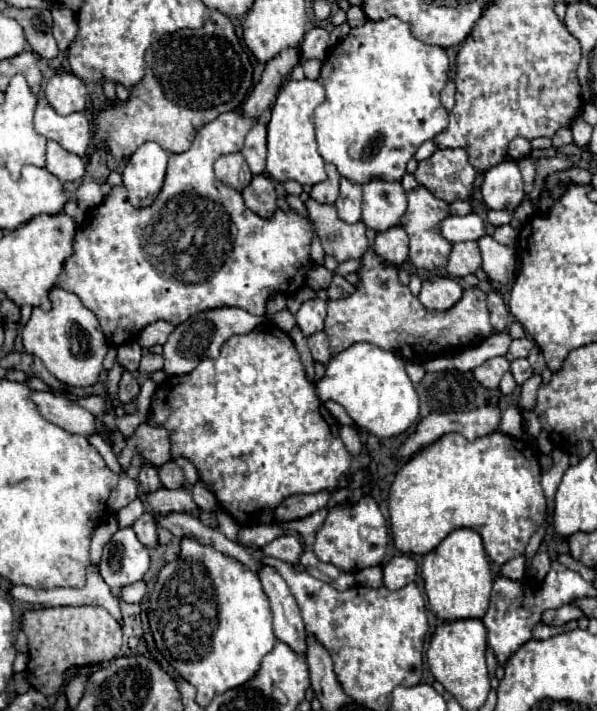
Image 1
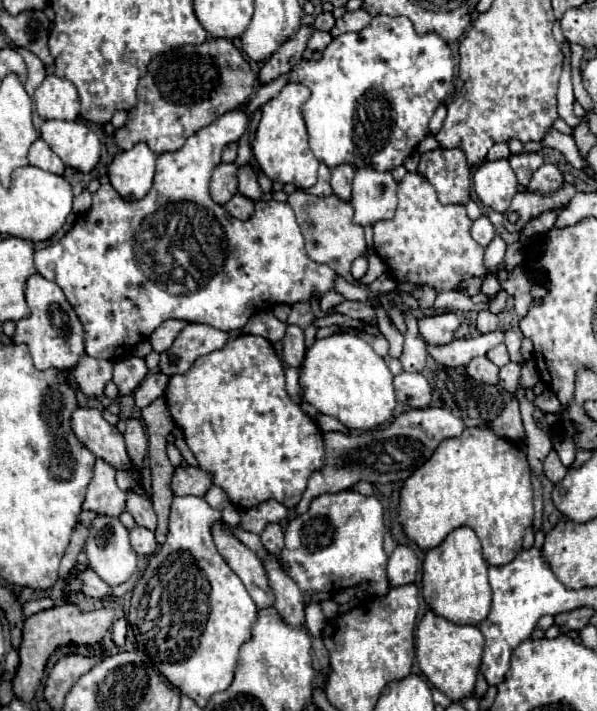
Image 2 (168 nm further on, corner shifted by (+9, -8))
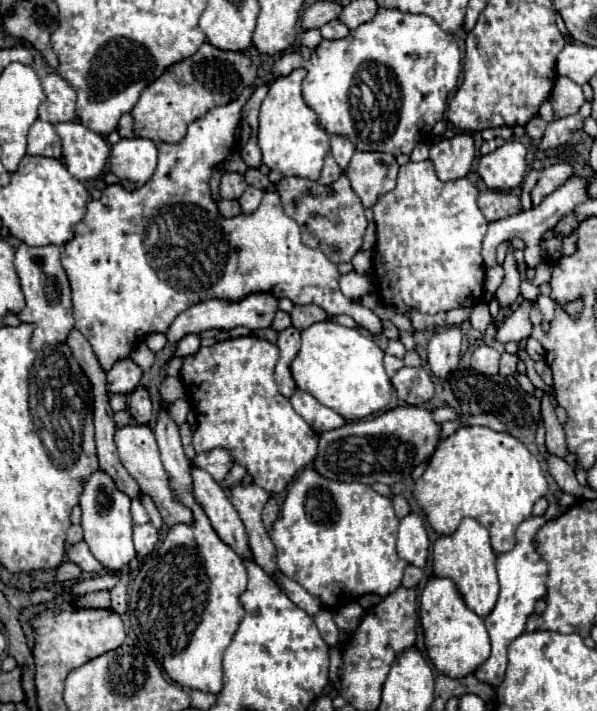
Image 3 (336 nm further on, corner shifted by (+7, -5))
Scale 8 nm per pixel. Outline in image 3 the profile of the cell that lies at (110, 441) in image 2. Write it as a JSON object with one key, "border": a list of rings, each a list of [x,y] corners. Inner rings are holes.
{"border":[[[131,423],[125,429],[117,429],[115,431],[115,443],[117,443],[117,453],[119,453],[119,459],[121,459],[123,467],[137,481],[137,485],[141,487],[141,493],[145,493],[145,495],[149,495],[153,499],[153,503],[157,505],[165,525],[169,525],[169,527],[175,525],[175,523],[193,525],[191,509],[185,507],[183,503],[179,503],[175,493],[171,491],[171,481],[169,481],[169,475],[167,475],[167,471],[165,471],[165,467],[161,463],[159,447],[157,447],[157,441],[155,441],[155,435],[153,435],[151,427],[149,425]]]}

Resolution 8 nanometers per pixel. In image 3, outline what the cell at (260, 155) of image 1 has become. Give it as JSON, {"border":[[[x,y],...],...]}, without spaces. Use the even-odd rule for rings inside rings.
{"border":[[[247,187],[247,191],[241,195],[239,199],[239,205],[241,205],[241,213],[243,215],[249,215],[253,213],[259,203],[261,203],[261,197],[263,197],[263,191],[261,189],[255,189],[255,187]]]}

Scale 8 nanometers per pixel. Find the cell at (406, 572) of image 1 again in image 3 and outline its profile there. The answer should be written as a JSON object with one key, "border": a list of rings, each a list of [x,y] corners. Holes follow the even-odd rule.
{"border":[[[409,513],[401,519],[397,533],[397,553],[401,559],[415,567],[423,567],[429,555],[429,537],[425,521],[417,513]]]}

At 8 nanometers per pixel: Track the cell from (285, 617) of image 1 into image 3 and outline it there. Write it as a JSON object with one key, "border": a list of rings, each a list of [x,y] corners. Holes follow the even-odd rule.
{"border":[[[189,461],[189,473],[193,479],[193,495],[197,503],[203,507],[203,511],[207,513],[213,529],[217,529],[219,537],[239,557],[251,557],[245,527],[239,519],[239,513],[233,509],[227,493],[205,469],[195,467],[191,461]]]}

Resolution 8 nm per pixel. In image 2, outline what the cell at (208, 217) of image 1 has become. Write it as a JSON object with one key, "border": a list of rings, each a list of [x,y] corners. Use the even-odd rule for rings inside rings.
{"border":[[[233,110],[189,136],[177,152],[159,154],[153,188],[143,200],[125,202],[111,184],[103,184],[93,194],[91,210],[77,216],[73,228],[59,240],[59,244],[35,254],[37,272],[47,280],[55,280],[81,318],[85,328],[85,352],[89,356],[105,360],[123,358],[131,354],[135,344],[143,342],[169,318],[201,322],[227,332],[241,330],[257,310],[275,304],[291,306],[295,302],[309,302],[313,290],[325,294],[333,288],[335,272],[325,264],[315,264],[307,256],[303,234],[289,204],[277,200],[257,202],[255,214],[247,222],[241,222],[231,218],[221,204],[211,200],[211,170],[221,162],[223,148],[237,142],[245,128],[247,116],[243,110]],[[153,258],[165,260],[155,266]]]}

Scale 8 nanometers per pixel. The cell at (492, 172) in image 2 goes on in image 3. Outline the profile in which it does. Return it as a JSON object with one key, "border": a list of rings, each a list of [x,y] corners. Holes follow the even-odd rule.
{"border":[[[517,139],[505,141],[505,145],[493,153],[483,155],[477,167],[487,187],[501,191],[517,189],[523,183],[527,169],[527,147]]]}

